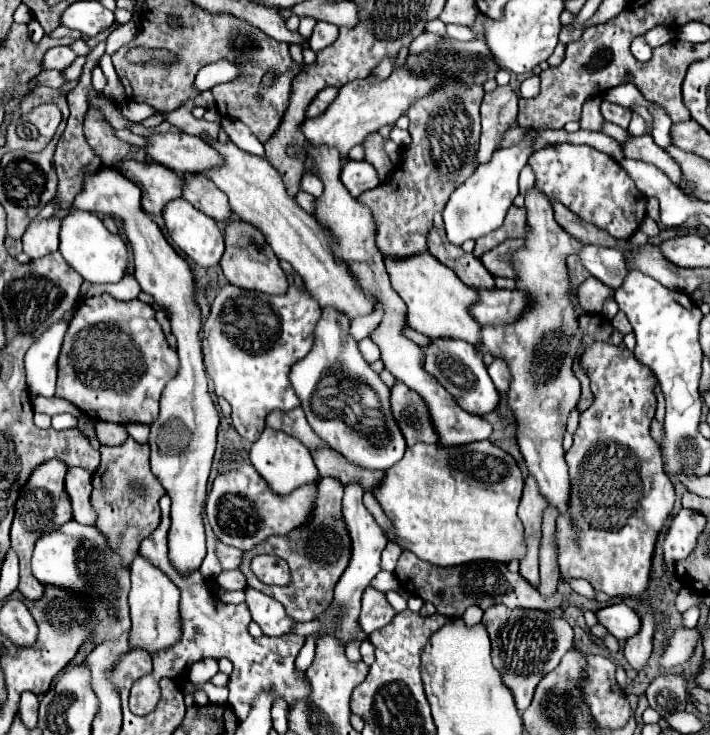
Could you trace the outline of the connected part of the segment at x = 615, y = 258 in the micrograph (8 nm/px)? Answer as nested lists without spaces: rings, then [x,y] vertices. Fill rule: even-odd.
[[[585,244],[579,250],[579,258],[583,262],[583,266],[595,276],[599,278],[603,284],[607,284],[609,288],[619,288],[619,284],[623,282],[627,268],[625,268],[625,258],[621,250],[615,248],[603,248],[603,246],[595,246],[595,244]]]

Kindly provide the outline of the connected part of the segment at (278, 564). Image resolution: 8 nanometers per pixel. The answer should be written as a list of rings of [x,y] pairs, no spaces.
[[[269,554],[255,556],[253,562],[251,562],[251,570],[265,584],[279,584],[279,586],[291,584],[289,566],[279,556],[273,556],[273,554],[271,556]]]

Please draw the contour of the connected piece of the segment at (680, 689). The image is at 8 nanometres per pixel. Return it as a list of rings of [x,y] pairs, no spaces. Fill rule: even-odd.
[[[661,674],[655,676],[647,690],[645,690],[649,704],[653,710],[657,710],[661,716],[675,714],[679,710],[685,710],[687,706],[687,688],[685,680],[677,674]]]

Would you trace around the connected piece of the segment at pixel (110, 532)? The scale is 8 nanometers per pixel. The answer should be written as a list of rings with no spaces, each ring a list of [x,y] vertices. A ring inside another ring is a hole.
[[[127,438],[121,446],[101,446],[101,466],[93,474],[93,494],[91,494],[91,506],[97,512],[95,528],[107,538],[109,546],[119,552],[123,566],[129,566],[141,540],[147,538],[157,528],[157,524],[159,524],[159,498],[163,494],[165,494],[163,486],[157,482],[155,476],[151,476],[151,470],[149,470],[147,444],[139,444],[131,438]]]

